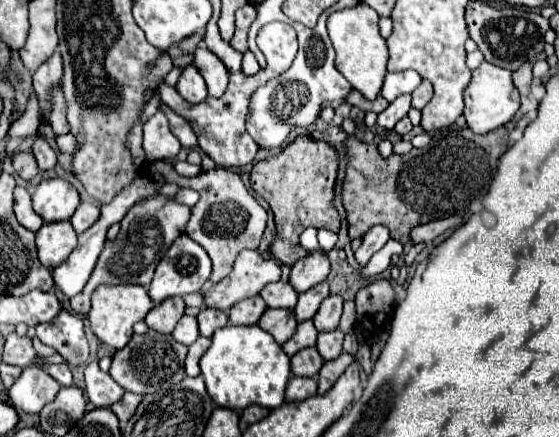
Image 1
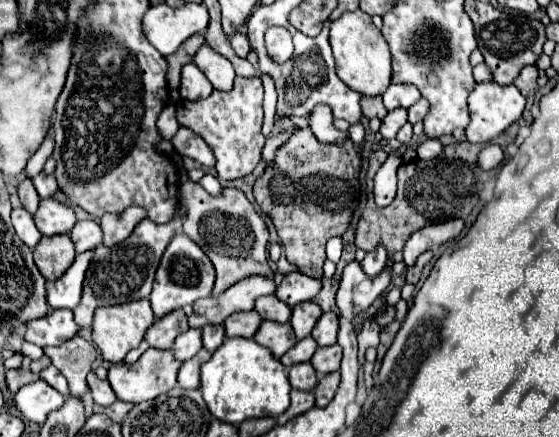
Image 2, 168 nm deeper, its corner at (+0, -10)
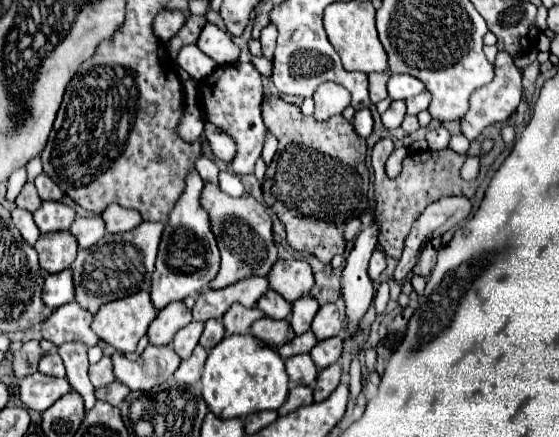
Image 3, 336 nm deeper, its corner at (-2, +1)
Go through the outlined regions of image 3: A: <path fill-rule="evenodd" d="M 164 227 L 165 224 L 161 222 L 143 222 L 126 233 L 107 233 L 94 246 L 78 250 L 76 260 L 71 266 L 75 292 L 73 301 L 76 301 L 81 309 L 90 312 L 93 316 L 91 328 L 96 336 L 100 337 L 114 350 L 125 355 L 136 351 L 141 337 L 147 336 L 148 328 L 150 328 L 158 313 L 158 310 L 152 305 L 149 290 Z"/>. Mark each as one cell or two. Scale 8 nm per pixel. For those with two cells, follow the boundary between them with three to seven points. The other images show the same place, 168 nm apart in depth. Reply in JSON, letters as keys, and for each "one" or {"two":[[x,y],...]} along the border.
{"A":{"two":[[148,290],[142,289],[133,294],[105,302],[93,316]]}}

